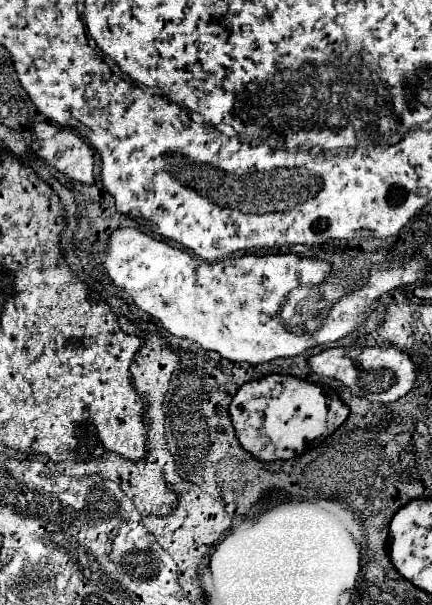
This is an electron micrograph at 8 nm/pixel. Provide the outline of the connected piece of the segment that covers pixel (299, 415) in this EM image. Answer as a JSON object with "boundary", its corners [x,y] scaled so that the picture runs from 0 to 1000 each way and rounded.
{"boundary":[[[623,620],[567,633],[530,669],[530,689],[558,739],[600,762],[660,762],[697,752],[715,729],[766,719],[803,686],[808,673],[775,646],[674,620]]]}

